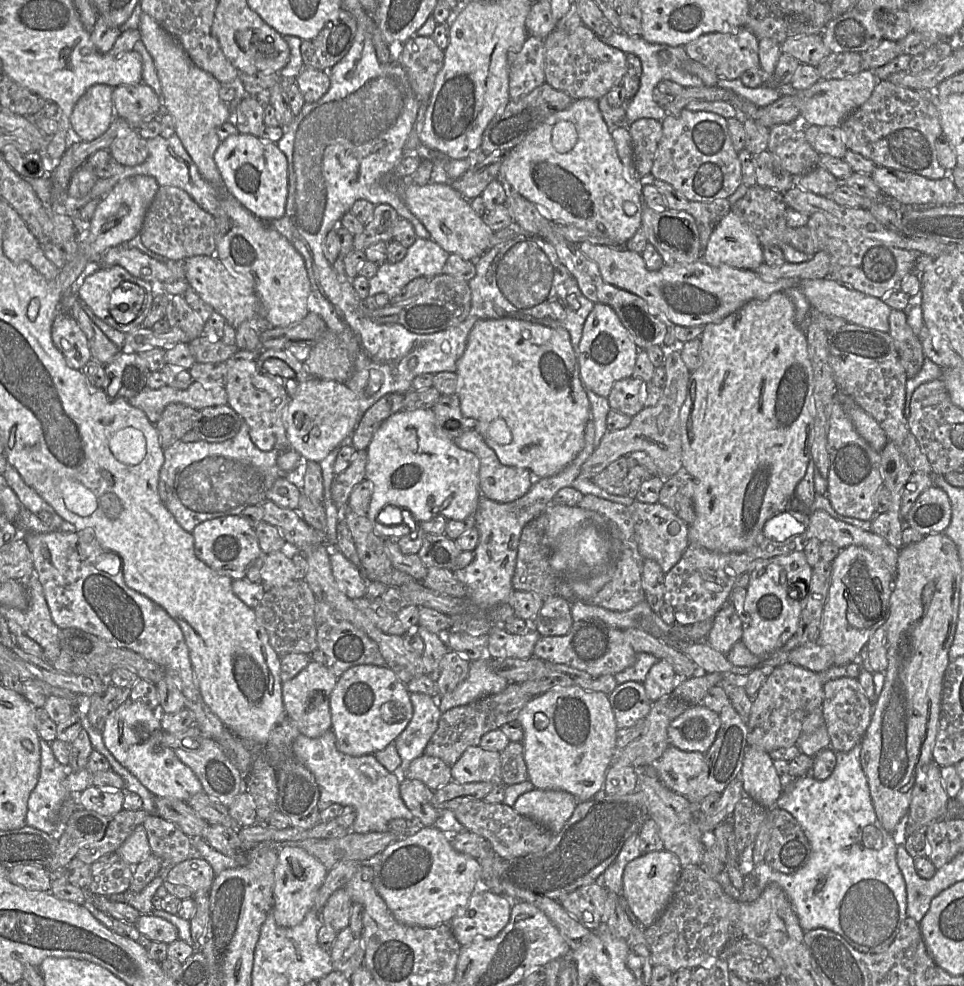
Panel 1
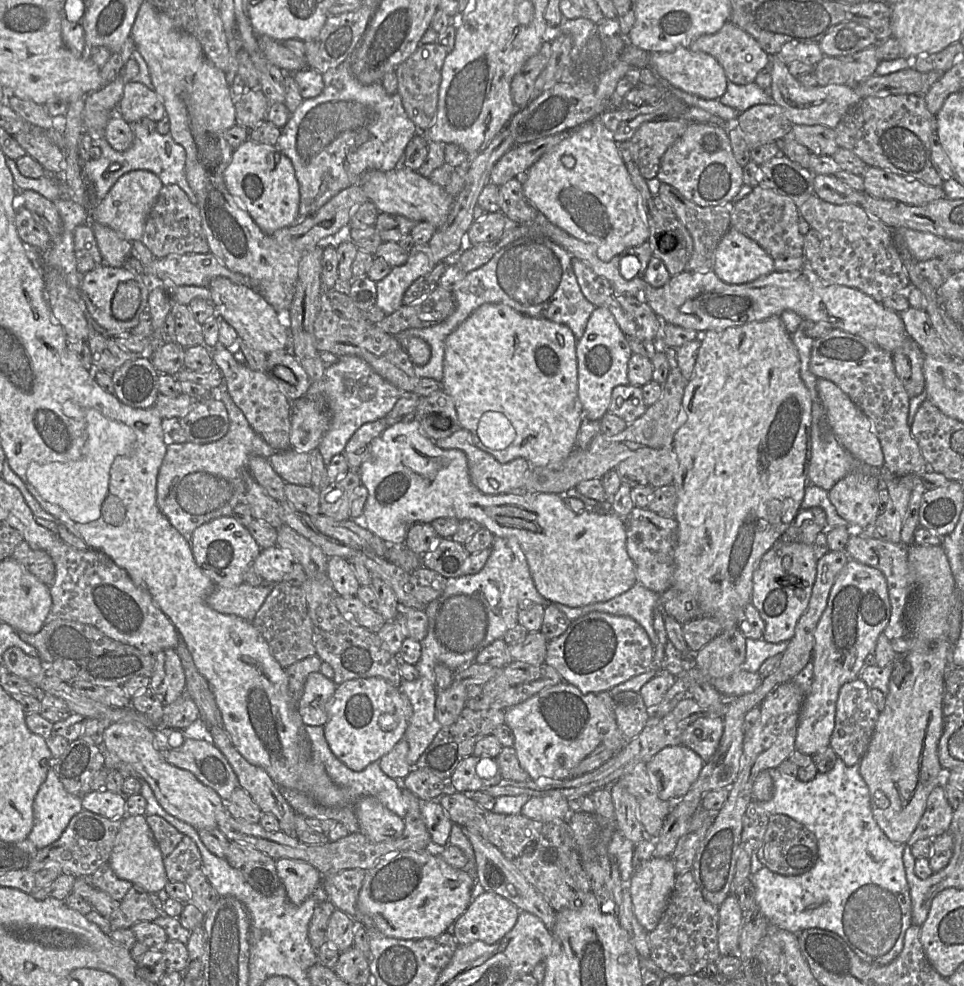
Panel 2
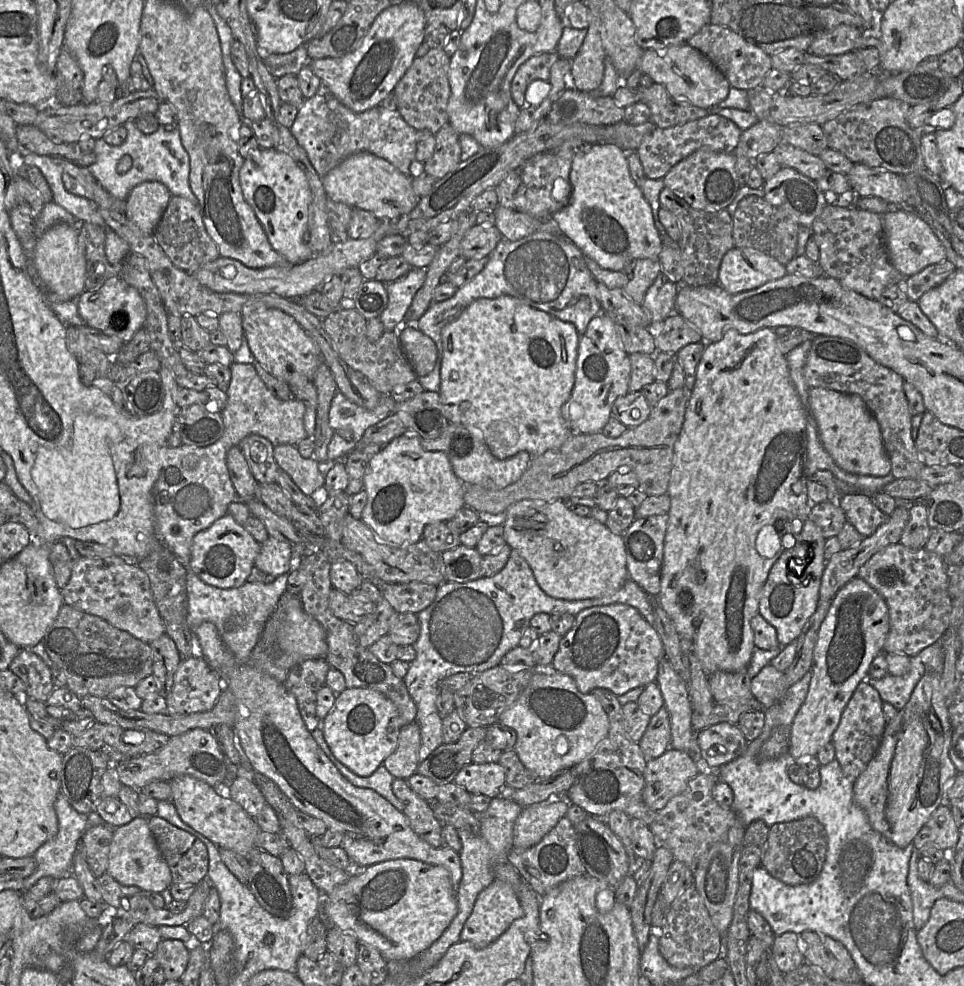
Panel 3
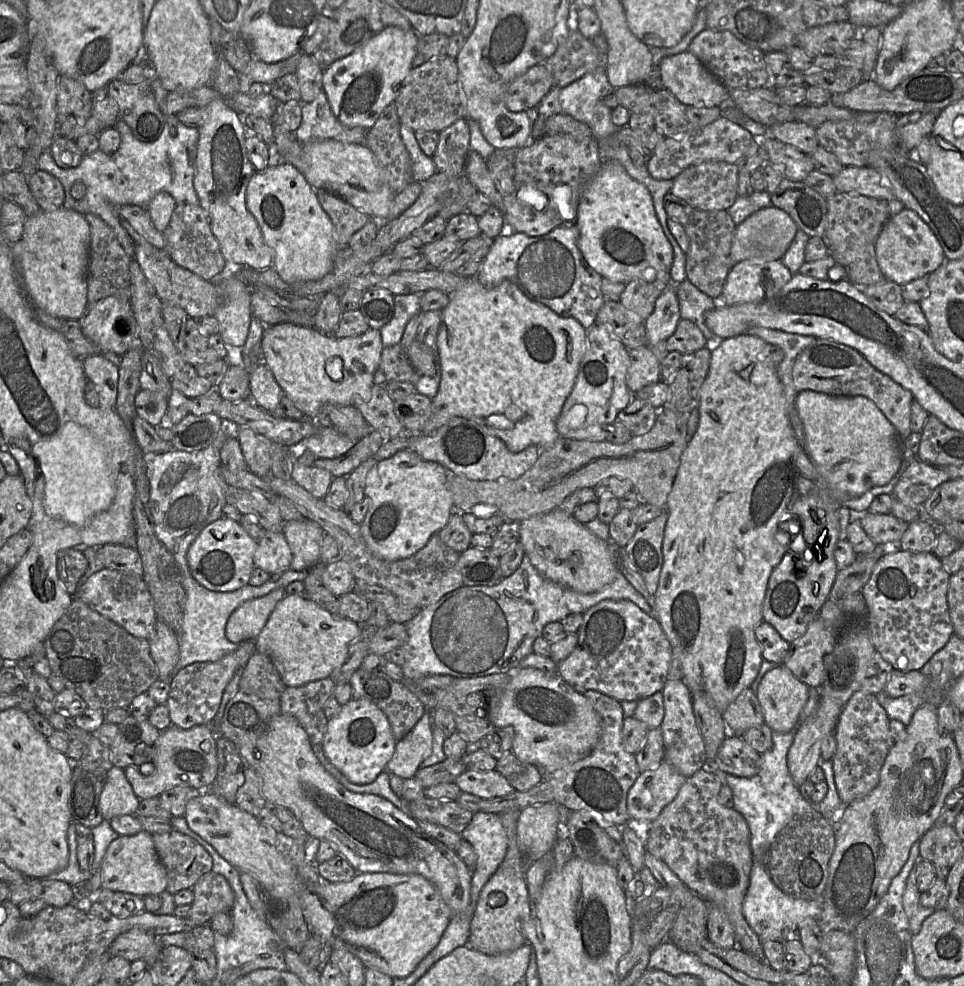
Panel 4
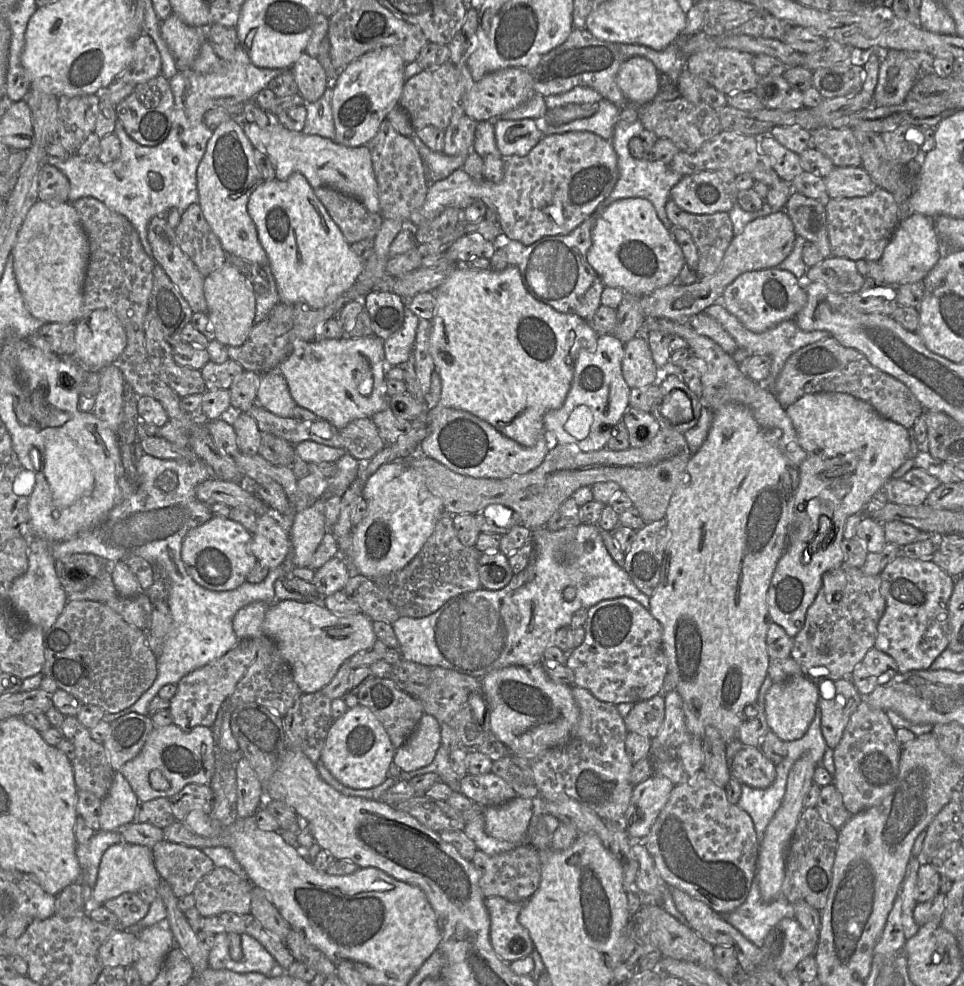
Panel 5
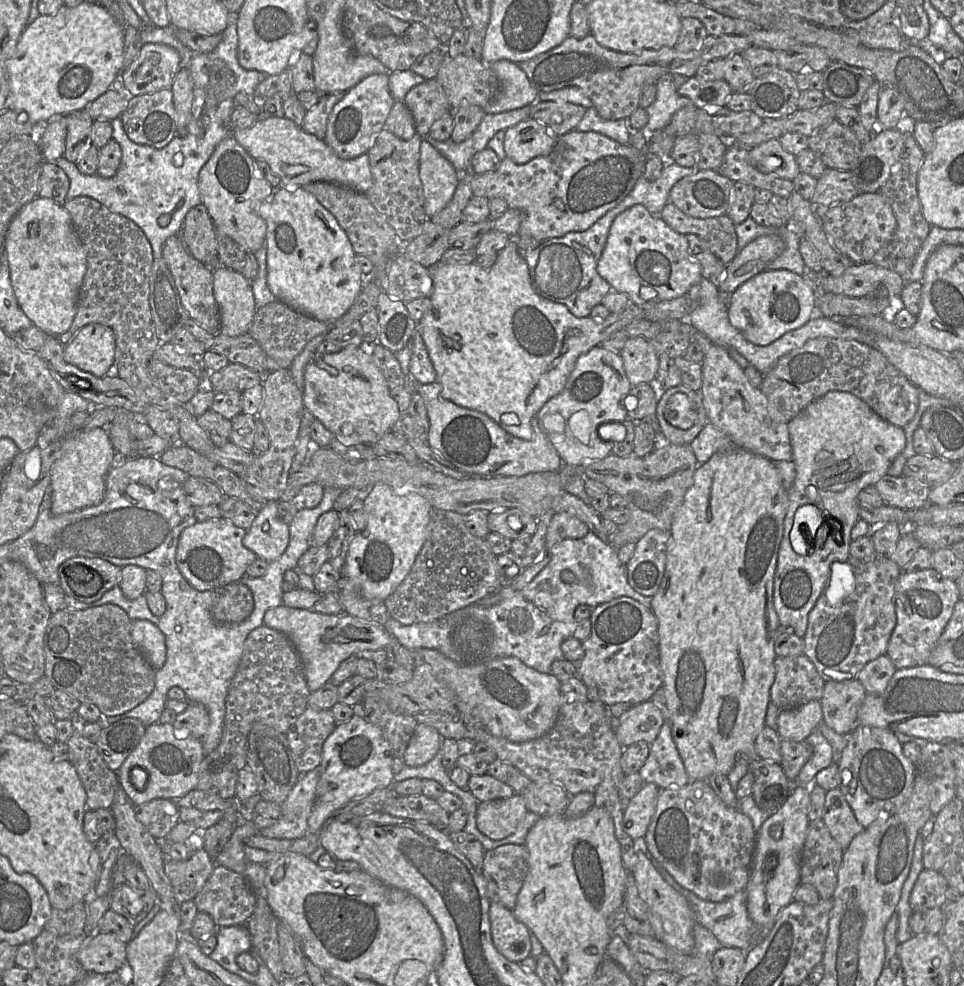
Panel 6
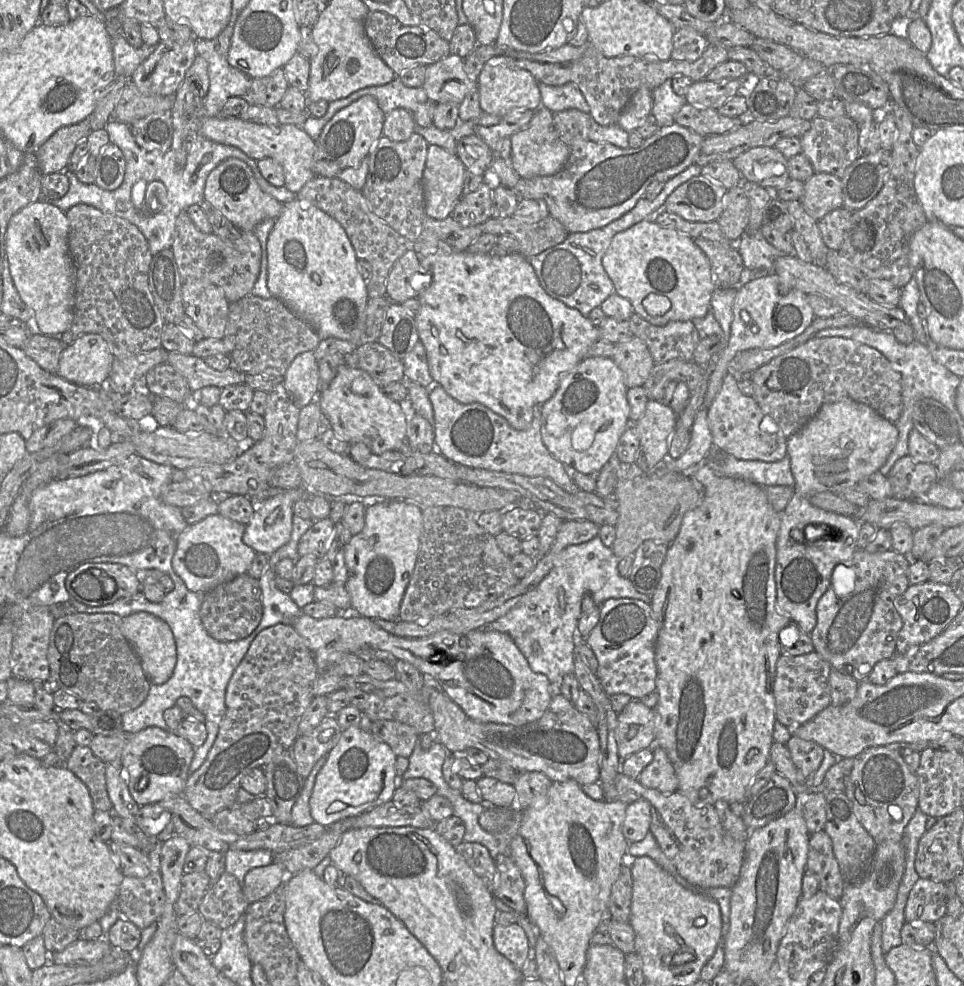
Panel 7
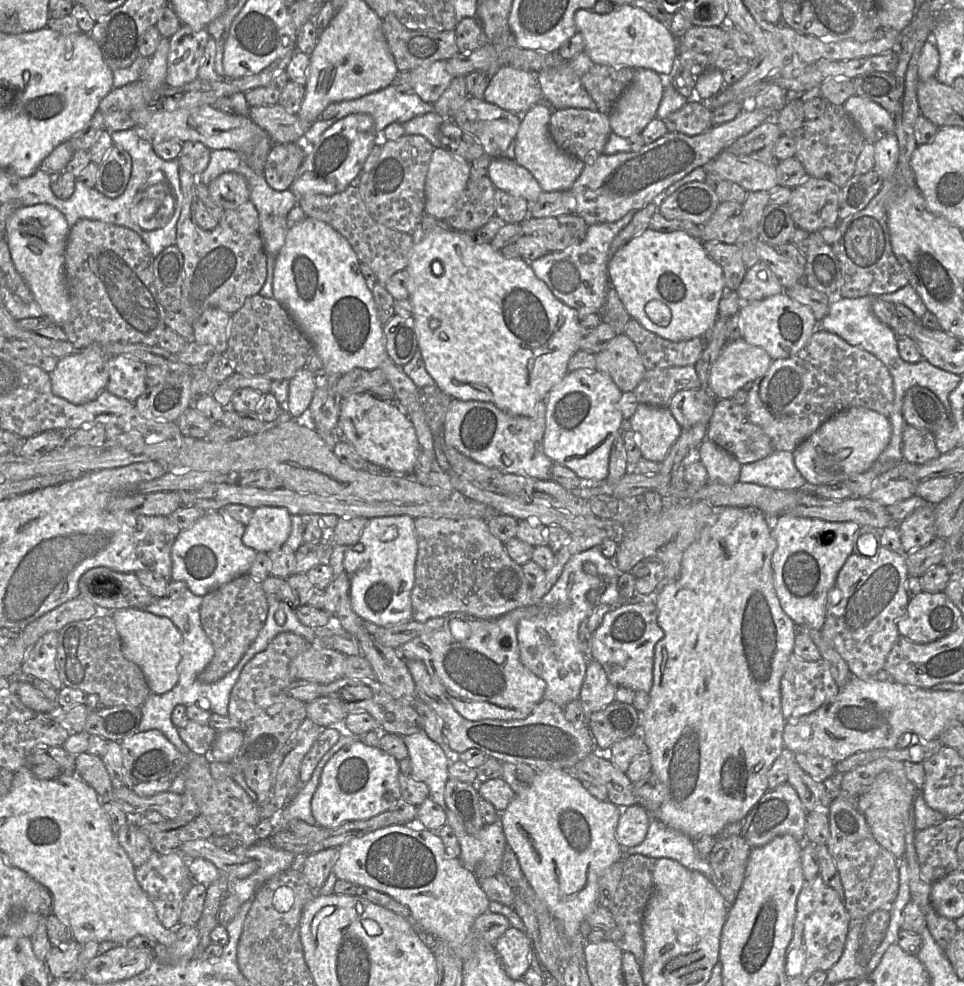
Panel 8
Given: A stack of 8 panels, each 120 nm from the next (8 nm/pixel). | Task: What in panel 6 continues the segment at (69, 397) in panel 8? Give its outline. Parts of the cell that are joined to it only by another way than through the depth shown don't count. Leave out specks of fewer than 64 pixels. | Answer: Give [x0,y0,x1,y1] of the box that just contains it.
[64,323,115,377]

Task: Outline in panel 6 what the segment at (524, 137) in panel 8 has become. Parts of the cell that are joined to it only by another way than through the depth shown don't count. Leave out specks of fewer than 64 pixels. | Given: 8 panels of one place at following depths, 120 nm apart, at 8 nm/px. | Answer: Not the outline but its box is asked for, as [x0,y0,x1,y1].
[504,119,556,164]

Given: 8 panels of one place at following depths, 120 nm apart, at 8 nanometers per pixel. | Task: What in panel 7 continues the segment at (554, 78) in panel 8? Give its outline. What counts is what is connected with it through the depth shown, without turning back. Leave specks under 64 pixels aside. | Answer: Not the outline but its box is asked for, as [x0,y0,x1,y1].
[538,83,590,113]

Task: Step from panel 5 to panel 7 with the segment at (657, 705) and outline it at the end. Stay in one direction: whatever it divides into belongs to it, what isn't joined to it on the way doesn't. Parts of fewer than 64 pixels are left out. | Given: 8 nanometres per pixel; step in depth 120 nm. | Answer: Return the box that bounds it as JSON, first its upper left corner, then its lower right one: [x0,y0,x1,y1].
[616,700,655,761]

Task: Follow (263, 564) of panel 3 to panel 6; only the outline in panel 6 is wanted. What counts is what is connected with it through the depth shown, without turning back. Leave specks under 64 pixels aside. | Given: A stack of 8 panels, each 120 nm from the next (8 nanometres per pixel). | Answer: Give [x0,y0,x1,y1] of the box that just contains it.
[243,501,290,563]

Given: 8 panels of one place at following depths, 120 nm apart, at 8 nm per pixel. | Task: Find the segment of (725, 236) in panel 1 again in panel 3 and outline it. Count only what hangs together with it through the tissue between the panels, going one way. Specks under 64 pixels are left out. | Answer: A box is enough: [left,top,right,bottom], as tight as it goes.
[718,247,787,293]

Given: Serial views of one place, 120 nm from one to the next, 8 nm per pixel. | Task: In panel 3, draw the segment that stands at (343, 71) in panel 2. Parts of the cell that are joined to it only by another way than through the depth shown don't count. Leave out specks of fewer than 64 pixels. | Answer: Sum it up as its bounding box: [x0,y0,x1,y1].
[290,82,417,178]

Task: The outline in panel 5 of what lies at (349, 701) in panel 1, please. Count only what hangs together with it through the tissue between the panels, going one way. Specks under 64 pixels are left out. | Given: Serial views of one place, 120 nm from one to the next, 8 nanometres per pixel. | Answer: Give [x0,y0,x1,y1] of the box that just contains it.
[321,706,396,789]

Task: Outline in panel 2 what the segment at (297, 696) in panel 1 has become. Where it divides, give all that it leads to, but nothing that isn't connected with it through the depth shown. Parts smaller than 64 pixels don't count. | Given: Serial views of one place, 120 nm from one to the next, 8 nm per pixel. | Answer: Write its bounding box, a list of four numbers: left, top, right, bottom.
[297,671,337,726]

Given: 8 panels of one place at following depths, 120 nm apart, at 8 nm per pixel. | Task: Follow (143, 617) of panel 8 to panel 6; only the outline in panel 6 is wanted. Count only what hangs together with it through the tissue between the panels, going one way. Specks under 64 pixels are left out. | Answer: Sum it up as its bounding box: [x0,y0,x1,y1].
[132,620,166,670]

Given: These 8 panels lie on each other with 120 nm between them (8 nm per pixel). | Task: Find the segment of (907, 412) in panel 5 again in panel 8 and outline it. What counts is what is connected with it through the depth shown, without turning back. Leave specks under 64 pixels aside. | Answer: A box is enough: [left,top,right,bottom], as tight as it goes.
[744,330,893,452]

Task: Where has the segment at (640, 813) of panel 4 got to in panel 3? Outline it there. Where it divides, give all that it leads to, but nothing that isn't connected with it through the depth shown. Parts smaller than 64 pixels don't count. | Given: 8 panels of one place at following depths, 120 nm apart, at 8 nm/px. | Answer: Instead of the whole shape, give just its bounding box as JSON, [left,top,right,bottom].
[642,747,701,810]

